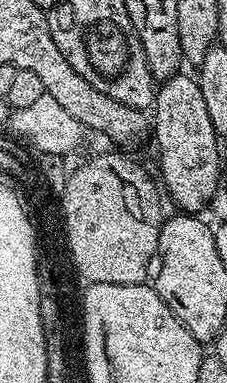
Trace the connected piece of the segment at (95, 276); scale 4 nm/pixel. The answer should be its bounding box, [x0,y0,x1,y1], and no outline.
[66,150,165,284]

